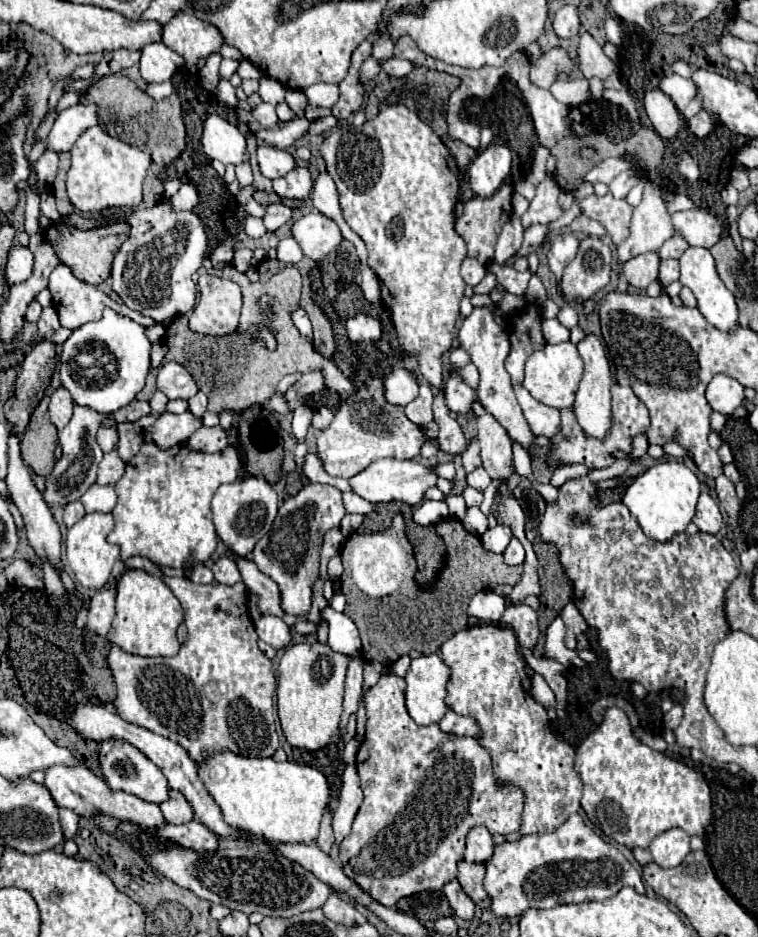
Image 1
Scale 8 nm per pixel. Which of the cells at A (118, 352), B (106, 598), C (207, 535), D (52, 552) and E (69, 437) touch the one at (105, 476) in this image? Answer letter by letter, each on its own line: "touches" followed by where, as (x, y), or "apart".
A: apart
B: apart
C: touches (121, 476)
D: apart
E: touches (97, 467)

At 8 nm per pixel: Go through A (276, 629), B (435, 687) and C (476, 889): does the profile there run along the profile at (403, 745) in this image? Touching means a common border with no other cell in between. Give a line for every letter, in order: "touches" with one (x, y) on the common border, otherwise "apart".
A: apart
B: touches (409, 712)
C: touches (457, 868)

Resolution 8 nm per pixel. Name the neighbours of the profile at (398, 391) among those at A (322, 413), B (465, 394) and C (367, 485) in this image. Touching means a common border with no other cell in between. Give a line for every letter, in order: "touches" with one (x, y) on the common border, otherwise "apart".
A: apart
B: apart
C: apart

